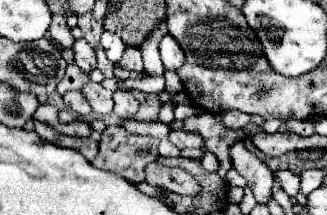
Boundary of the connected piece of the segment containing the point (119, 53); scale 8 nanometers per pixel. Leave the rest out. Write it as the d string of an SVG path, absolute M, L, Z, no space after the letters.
M104 31L101 35L100 43L110 61L117 63L125 53L126 45L117 34Z

